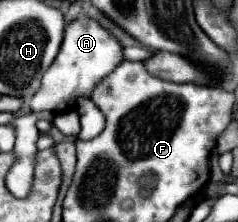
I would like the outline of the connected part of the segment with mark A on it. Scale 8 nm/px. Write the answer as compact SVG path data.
M81 16L75 22L65 26L65 40L61 46L61 52L57 60L51 64L51 68L45 72L39 92L31 98L31 112L67 112L73 110L75 100L79 96L89 96L93 86L105 78L115 66L123 60L121 44L113 34L109 34L105 28L101 28L95 20Z

